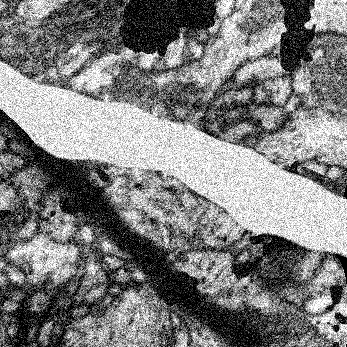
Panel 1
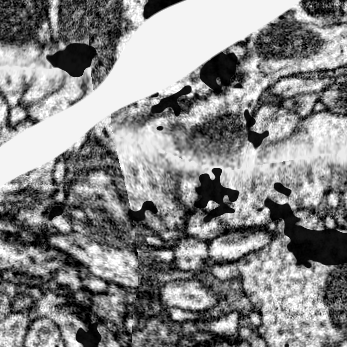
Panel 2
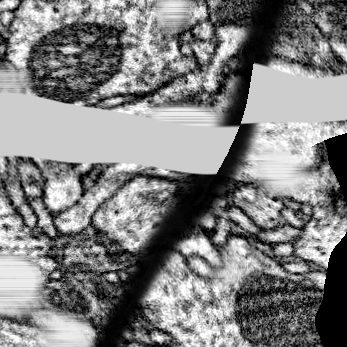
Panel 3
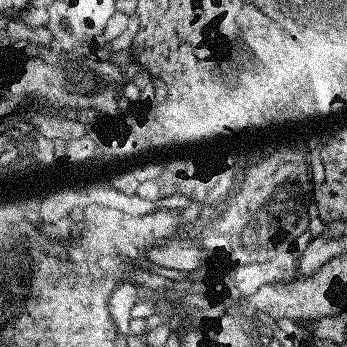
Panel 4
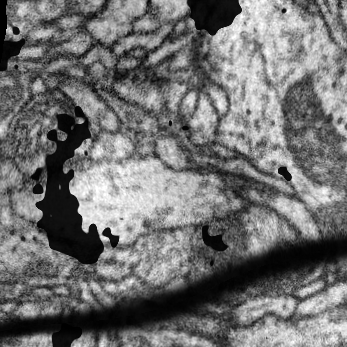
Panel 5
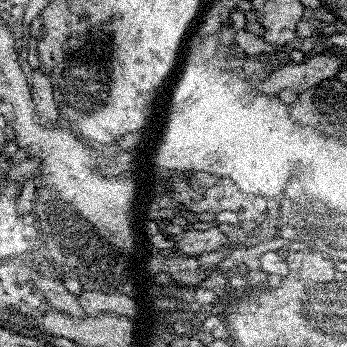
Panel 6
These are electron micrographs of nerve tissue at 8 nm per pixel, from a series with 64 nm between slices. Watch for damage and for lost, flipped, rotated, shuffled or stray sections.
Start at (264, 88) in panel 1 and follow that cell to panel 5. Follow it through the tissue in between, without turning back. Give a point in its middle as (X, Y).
(119, 147)

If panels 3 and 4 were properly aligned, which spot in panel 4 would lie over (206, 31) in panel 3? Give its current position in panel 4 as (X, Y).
(135, 91)

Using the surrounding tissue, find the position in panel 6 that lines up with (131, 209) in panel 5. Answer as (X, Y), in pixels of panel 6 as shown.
(239, 147)

